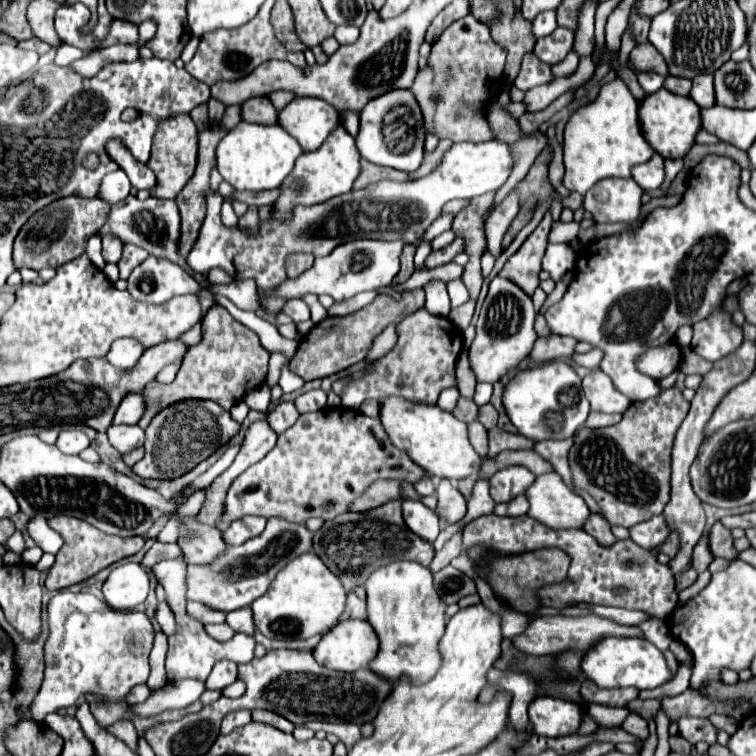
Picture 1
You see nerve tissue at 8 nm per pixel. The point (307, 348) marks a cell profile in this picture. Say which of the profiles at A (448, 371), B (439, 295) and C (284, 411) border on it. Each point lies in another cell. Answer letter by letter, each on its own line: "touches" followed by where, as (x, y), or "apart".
A: touches (414, 311)
B: touches (425, 296)
C: apart

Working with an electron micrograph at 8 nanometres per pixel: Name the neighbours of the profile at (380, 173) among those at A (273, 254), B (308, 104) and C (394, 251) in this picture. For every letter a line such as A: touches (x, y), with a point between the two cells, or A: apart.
A: touches (379, 181)
B: apart
C: apart

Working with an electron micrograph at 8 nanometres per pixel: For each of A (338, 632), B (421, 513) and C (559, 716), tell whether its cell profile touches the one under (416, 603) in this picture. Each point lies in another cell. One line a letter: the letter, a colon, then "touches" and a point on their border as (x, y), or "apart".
A: touches (378, 640)
B: apart
C: apart

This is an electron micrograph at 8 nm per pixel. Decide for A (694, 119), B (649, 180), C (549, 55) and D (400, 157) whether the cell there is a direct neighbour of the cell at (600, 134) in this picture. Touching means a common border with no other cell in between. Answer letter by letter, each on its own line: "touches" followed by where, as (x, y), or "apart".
A: touches (642, 130)
B: touches (641, 163)
C: apart
D: apart

